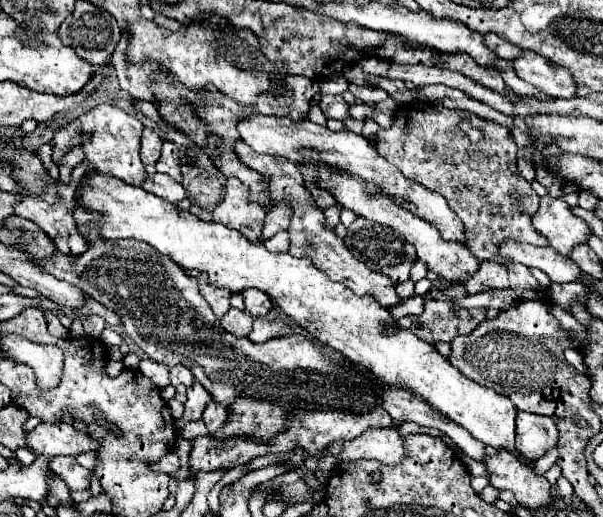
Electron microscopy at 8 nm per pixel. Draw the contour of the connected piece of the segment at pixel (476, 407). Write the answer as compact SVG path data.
M88 171L84 183L86 187L80 195L80 203L104 215L100 237L110 241L146 241L160 253L170 255L180 267L208 273L214 285L226 287L232 293L250 287L264 291L292 321L306 327L316 339L340 351L352 363L362 365L384 383L406 387L444 417L470 431L472 437L484 445L518 453L514 449L516 407L512 401L464 377L434 349L434 345L418 339L410 329L400 327L390 307L380 305L372 295L356 295L344 281L332 281L310 257L296 259L290 253L270 253L262 243L252 243L240 231L222 223L202 221L190 211L180 211L142 187L126 185L120 179L96 171Z

